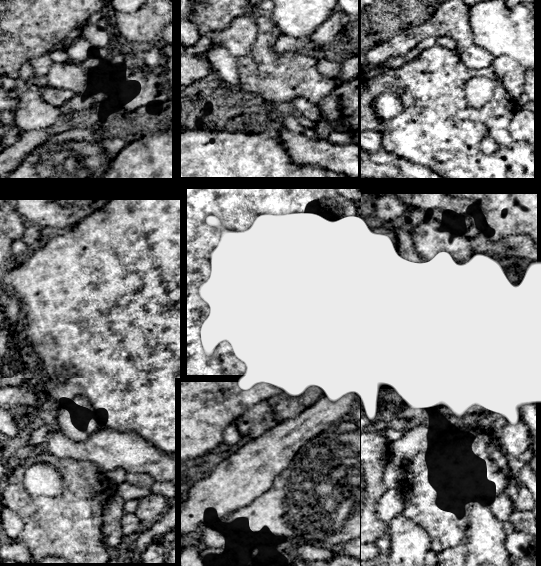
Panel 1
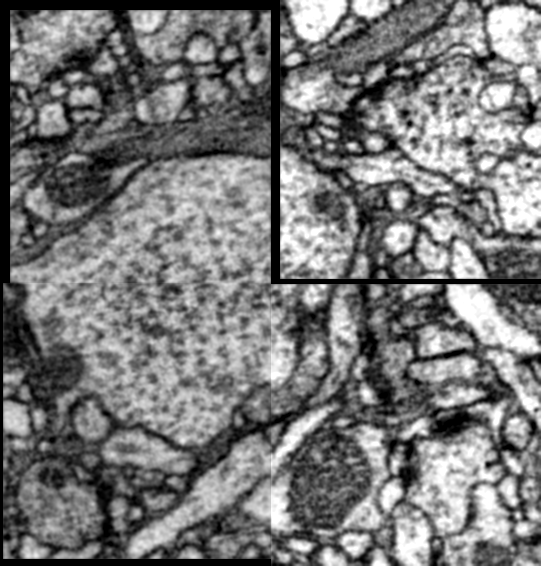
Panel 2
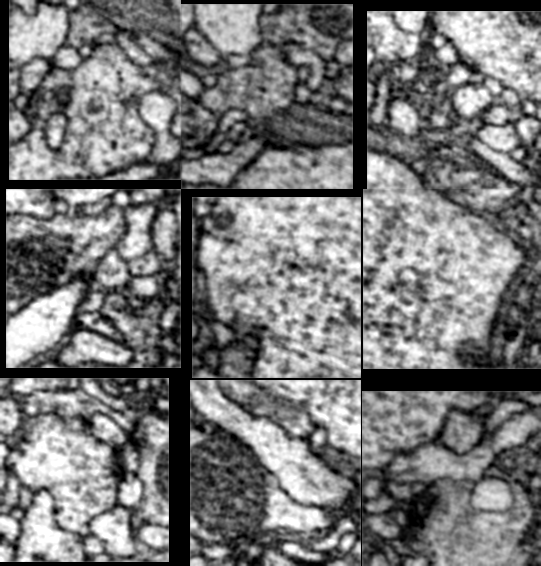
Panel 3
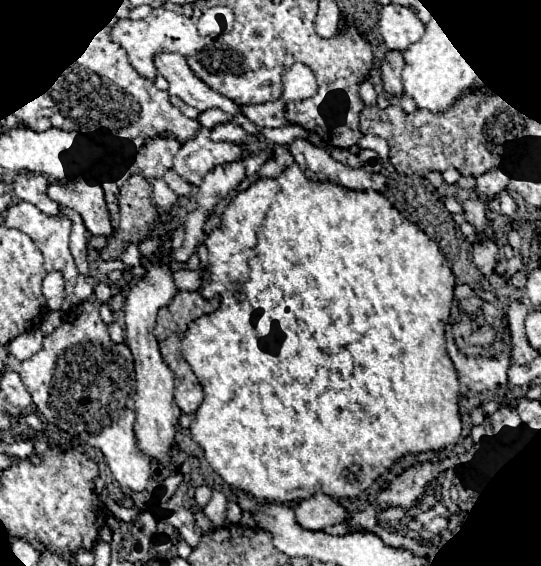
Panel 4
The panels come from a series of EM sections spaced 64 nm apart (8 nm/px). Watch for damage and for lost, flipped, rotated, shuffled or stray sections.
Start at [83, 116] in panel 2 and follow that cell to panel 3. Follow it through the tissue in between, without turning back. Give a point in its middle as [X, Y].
[498, 115]

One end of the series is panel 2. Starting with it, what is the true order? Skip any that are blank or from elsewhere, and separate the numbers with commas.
2, 1, 3, 4

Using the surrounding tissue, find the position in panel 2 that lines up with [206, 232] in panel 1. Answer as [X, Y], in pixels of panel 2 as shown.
[209, 244]

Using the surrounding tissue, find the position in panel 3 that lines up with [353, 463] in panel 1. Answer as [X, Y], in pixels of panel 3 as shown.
[195, 461]

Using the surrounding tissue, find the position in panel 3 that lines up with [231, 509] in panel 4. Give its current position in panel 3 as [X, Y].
[402, 485]

